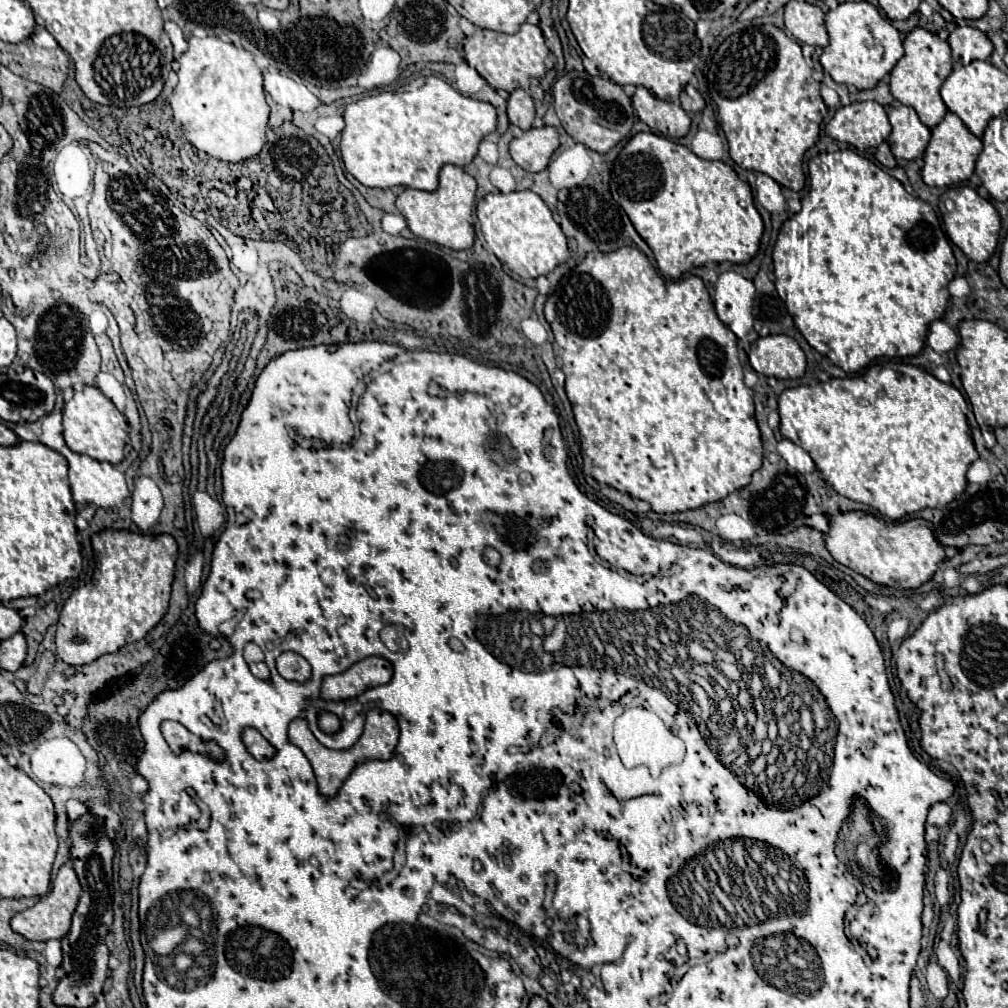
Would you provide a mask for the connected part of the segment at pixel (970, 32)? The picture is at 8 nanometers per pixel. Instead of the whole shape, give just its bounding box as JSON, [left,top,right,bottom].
[947,26,993,60]

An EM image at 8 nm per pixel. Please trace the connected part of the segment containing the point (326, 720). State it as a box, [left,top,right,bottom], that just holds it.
[319,712,341,734]

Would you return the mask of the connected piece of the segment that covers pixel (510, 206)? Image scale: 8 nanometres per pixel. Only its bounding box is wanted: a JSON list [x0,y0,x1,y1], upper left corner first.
[477,190,567,278]

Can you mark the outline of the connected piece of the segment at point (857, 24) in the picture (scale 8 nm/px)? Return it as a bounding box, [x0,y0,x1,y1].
[821,2,903,90]

